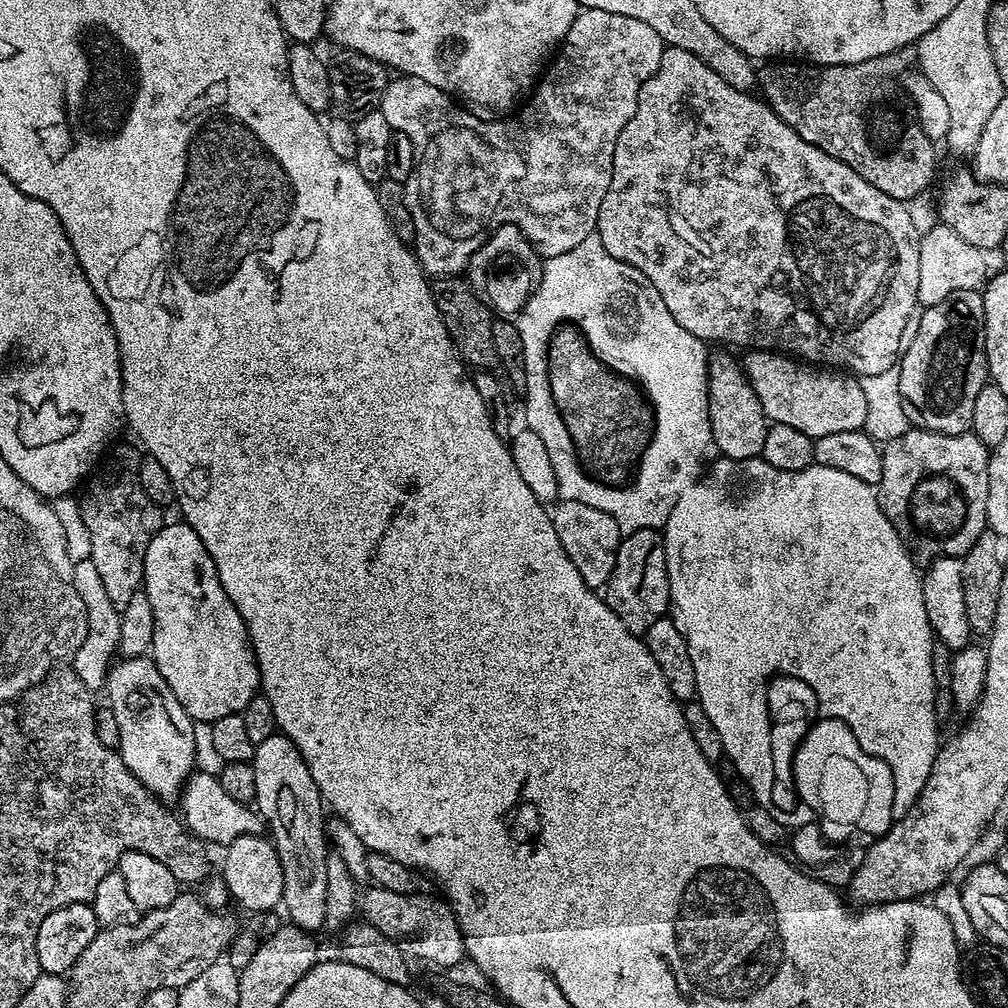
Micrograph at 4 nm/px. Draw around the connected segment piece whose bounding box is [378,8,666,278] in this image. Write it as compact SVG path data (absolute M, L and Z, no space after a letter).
M580 8L574 18L574 26L570 26L564 43L559 45L550 67L541 75L534 91L527 97L523 107L507 118L488 119L475 116L472 111L461 107L445 89L430 86L430 82L422 82L422 78L400 74L389 79L386 90L380 99L378 111L384 115L386 122L390 122L393 132L406 134L406 138L410 138L410 142L414 142L416 165L410 178L403 181L404 202L412 215L416 231L414 241L416 260L425 273L432 278L460 276L467 269L473 254L488 241L488 237L493 232L497 232L504 224L518 226L518 230L522 230L522 234L526 234L528 241L536 245L541 257L544 258L566 254L566 250L574 250L574 246L578 246L578 242L582 242L582 238L593 235L598 222L598 210L602 206L602 198L606 198L606 190L610 186L614 146L618 142L618 134L622 134L622 126L626 126L626 122L630 122L630 118L634 118L634 110L638 106L638 90L642 90L644 83L658 70L658 62L662 62L665 47L664 39L646 22L638 22L638 18L626 18L626 14L610 14L610 10Z

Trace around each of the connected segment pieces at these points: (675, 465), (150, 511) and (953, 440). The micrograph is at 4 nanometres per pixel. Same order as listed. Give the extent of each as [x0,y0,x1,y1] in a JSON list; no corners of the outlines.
[[542,400,716,534],[79,444,166,610],[878,428,990,562]]

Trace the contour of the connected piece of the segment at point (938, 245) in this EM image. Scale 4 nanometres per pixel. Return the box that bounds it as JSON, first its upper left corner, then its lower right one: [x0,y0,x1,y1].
[918,222,990,308]

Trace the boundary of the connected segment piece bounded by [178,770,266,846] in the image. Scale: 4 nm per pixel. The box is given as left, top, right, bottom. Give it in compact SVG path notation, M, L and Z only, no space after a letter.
M199 770L193 771L192 775L188 777L188 782L184 785L182 795L179 797L179 804L185 828L208 846L213 846L212 844L227 846L232 844L235 839L242 838L243 835L260 834L266 828L255 807L230 798L230 794L226 794L226 790L222 790L217 777Z

